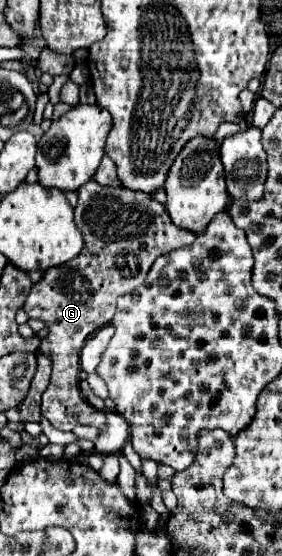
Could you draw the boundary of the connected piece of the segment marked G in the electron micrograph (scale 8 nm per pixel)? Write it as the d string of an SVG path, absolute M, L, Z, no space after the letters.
M87 181L87 185L81 185L81 189L77 191L79 201L75 207L75 225L79 227L79 231L83 233L85 245L83 251L67 261L65 265L47 269L41 277L39 283L33 285L33 289L29 291L29 297L25 299L25 313L29 317L41 319L45 321L49 335L45 339L41 339L39 351L51 357L53 363L53 373L51 373L51 383L43 393L43 401L41 401L41 415L57 429L61 431L73 431L73 427L77 423L83 425L95 425L95 427L103 427L105 425L105 417L101 411L97 411L95 407L91 407L79 389L79 353L85 345L85 339L99 331L101 327L109 325L113 315L115 315L115 307L117 307L117 297L137 289L147 273L149 267L155 263L157 257L179 249L179 247L187 247L191 245L191 241L195 239L195 233L185 233L185 229L177 229L177 225L173 225L167 209L149 193L145 191L133 191L127 189L123 185L99 185L97 181Z

